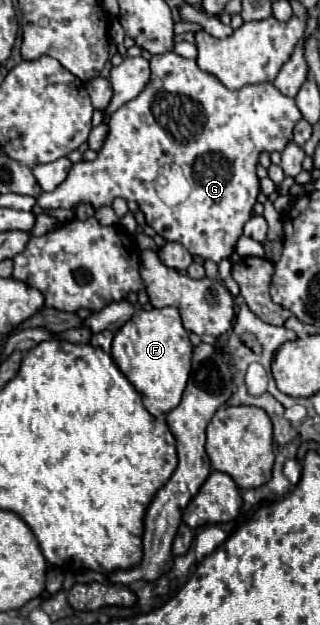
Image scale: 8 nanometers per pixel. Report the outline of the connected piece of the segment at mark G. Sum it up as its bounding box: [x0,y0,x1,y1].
[36,51,302,263]

